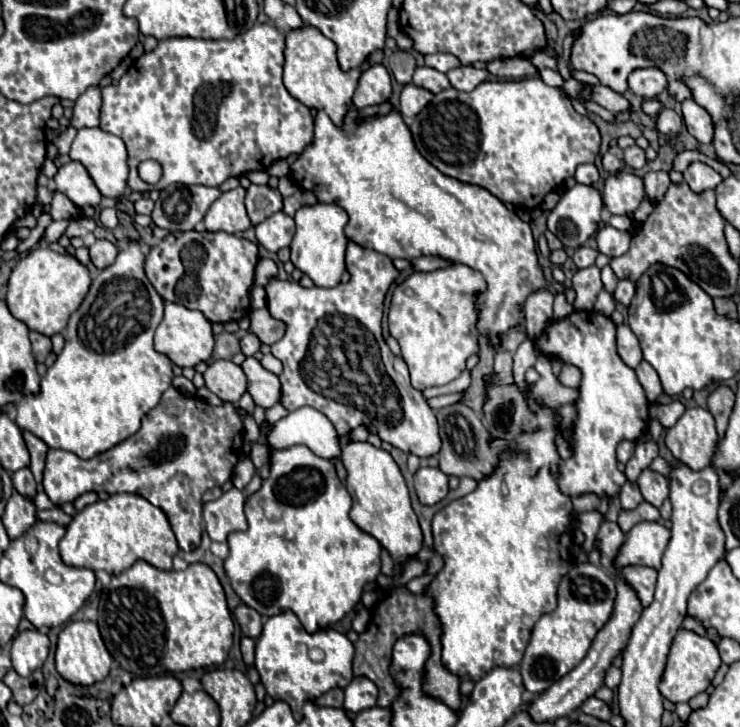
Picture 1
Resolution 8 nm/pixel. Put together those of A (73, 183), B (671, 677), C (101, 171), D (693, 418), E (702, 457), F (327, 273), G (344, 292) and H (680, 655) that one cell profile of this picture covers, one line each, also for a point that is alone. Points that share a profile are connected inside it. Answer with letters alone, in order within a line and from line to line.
A
B H
C
D E
F
G

